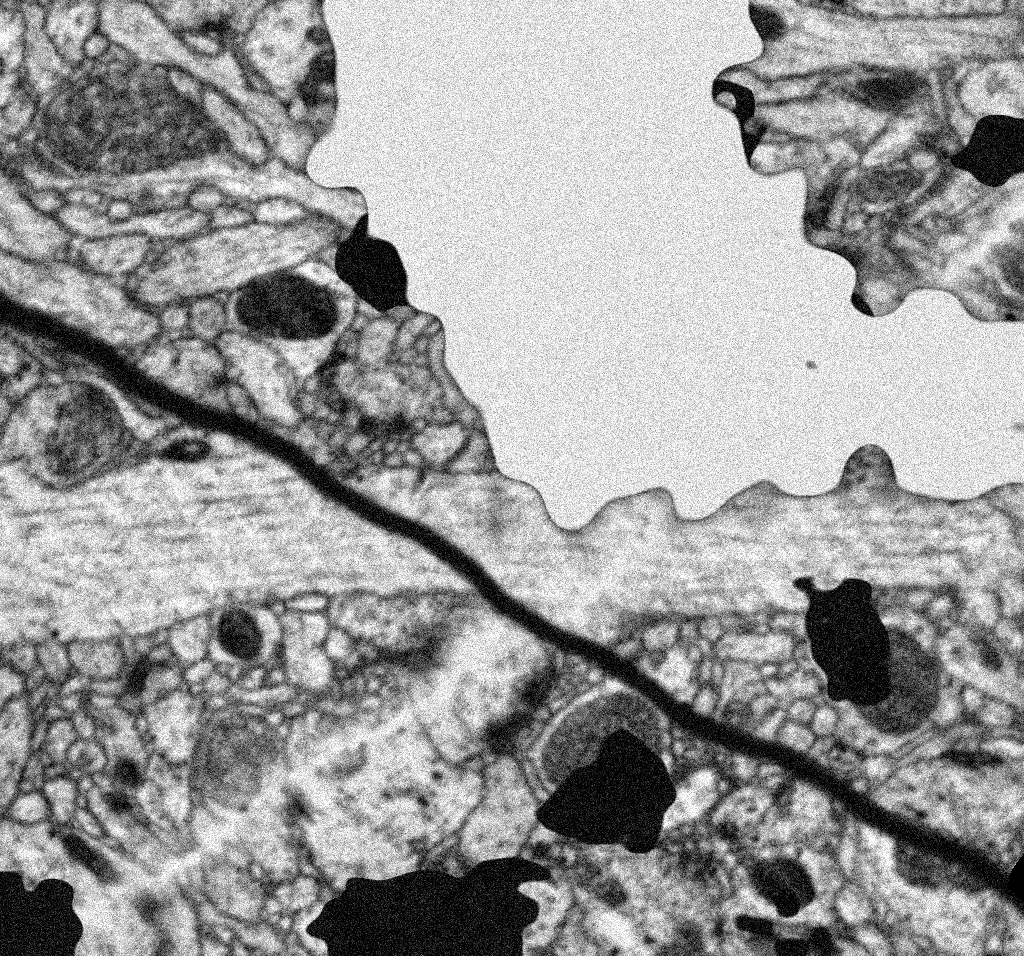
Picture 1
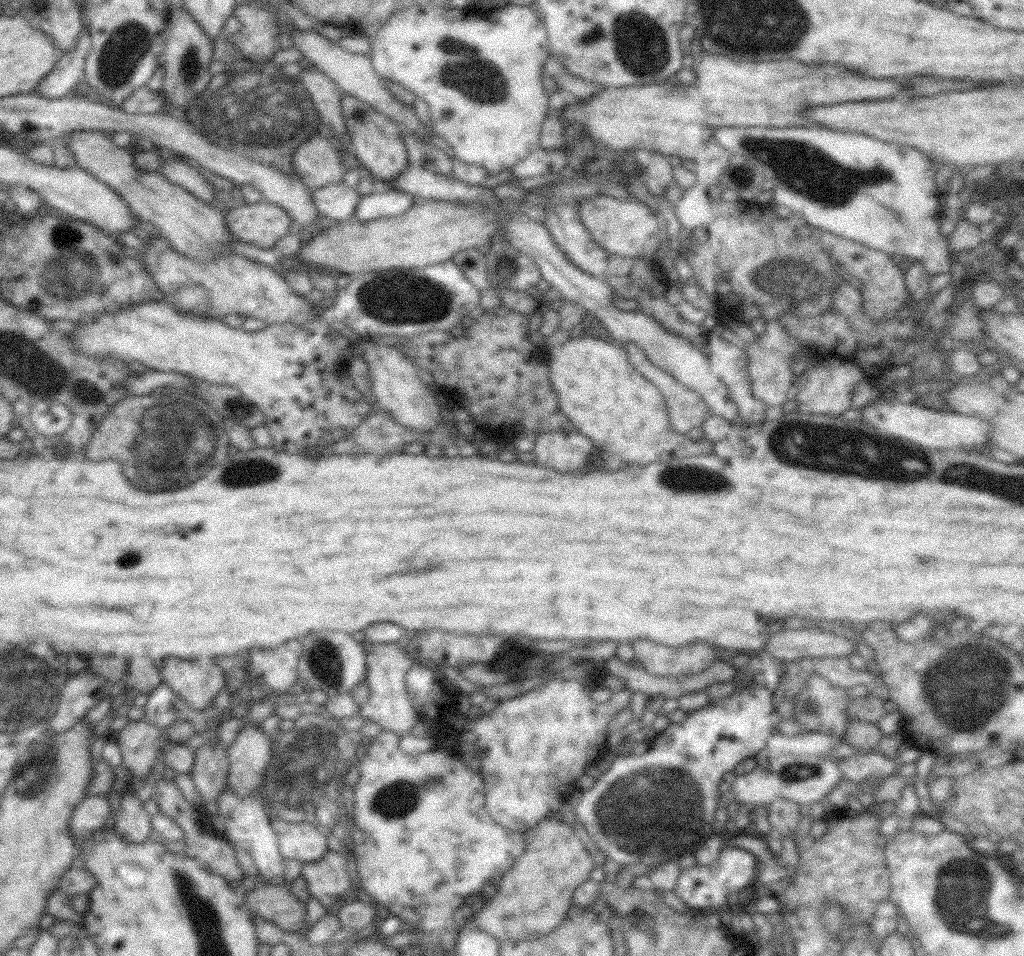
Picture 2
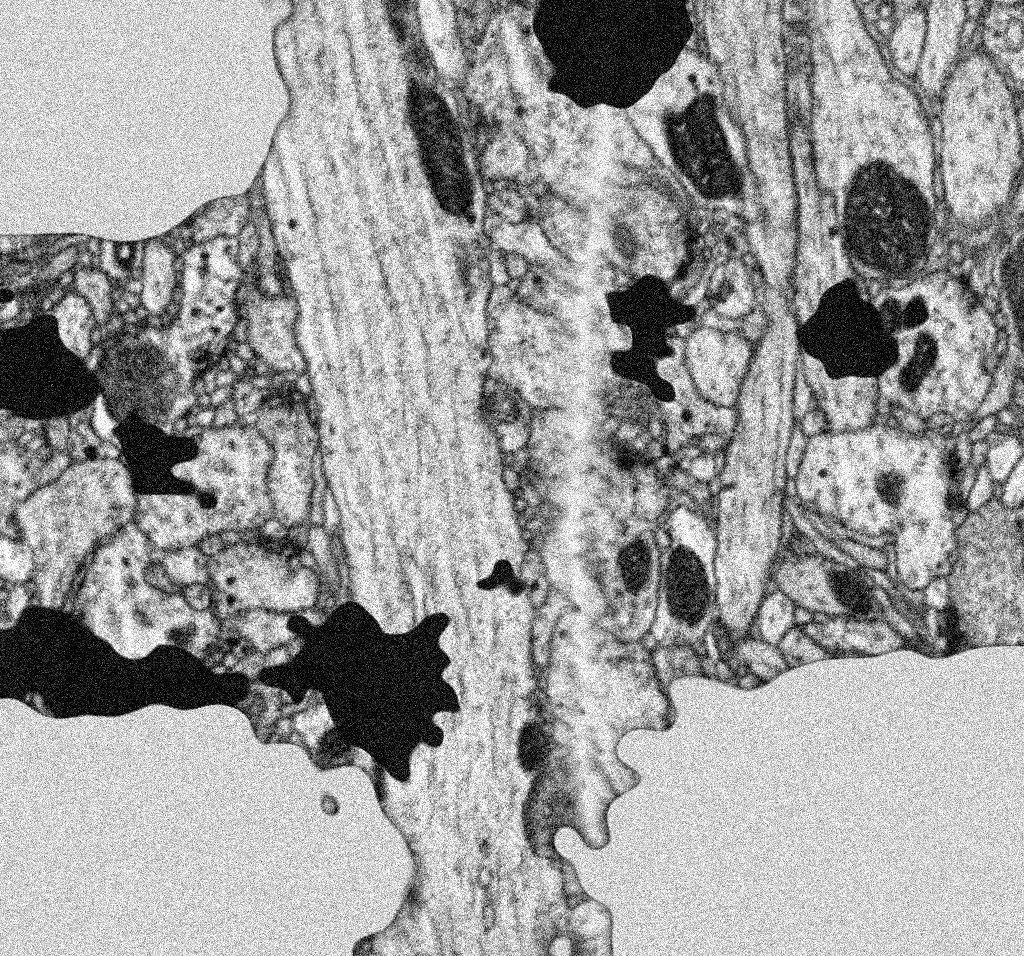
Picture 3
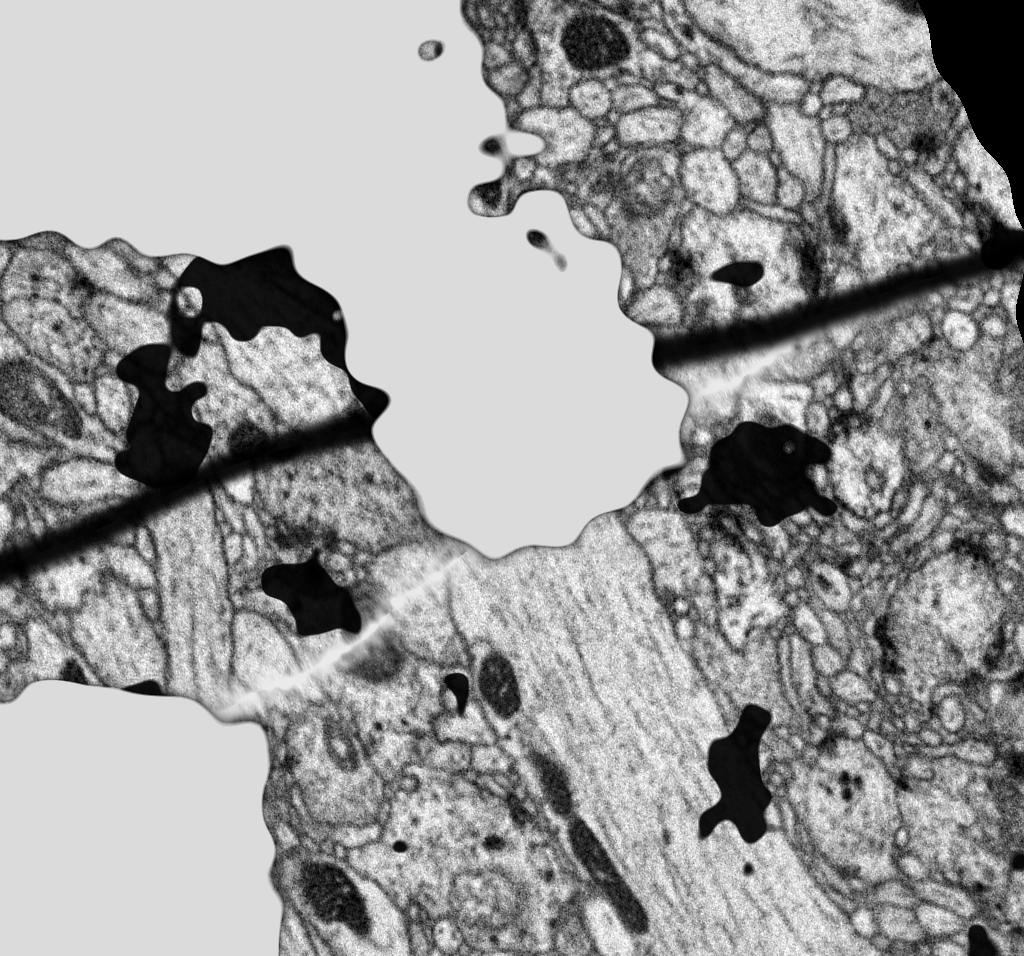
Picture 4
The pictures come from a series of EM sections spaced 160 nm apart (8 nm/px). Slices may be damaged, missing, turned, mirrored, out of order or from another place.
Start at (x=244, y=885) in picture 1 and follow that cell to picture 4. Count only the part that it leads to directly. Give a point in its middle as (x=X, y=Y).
(x=744, y=105)

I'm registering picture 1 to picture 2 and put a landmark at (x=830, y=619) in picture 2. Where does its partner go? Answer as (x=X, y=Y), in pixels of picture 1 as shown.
(x=751, y=626)

